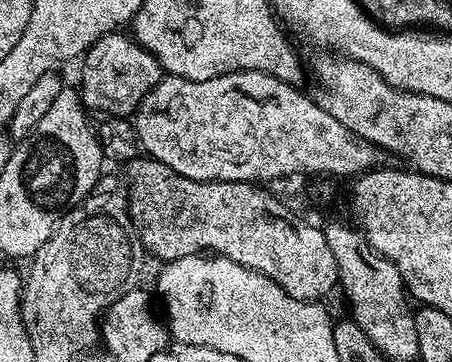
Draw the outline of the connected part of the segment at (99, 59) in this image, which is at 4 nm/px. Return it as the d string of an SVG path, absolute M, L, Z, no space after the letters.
M121 31L111 32L110 35L100 38L84 54L82 64L82 88L80 87L80 100L87 109L102 112L106 116L125 116L138 111L140 102L149 92L157 86L164 73L158 65L158 60L146 48L139 46L133 35L122 36Z

